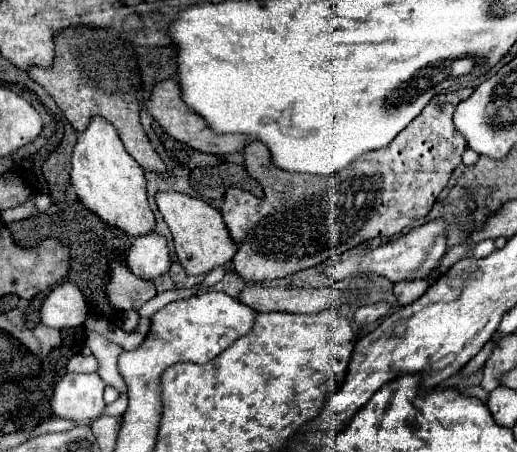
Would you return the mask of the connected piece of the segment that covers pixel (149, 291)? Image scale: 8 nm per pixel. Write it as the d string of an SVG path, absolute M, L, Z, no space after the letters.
M120 262L112 264L112 278L106 292L112 306L118 310L138 310L142 304L156 296L154 282L140 280Z

